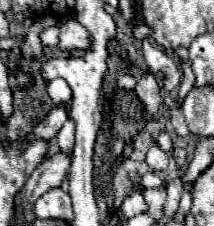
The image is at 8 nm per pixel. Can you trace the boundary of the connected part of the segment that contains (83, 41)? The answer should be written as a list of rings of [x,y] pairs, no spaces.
[[[72,17],[62,21],[60,23],[60,43],[58,43],[58,47],[62,51],[88,49],[88,31]]]

